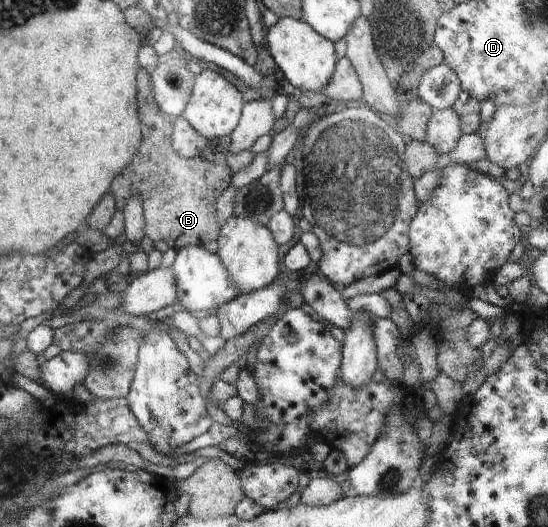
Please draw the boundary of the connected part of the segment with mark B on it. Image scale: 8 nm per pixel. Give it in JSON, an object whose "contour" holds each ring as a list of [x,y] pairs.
{"contour":[[[140,69],[140,117],[143,119],[144,141],[128,177],[116,181],[120,205],[128,205],[133,195],[143,199],[146,233],[154,242],[166,241],[177,253],[194,246],[208,245],[220,239],[223,224],[218,217],[218,202],[224,191],[233,185],[234,173],[225,159],[209,161],[202,157],[185,158],[174,145],[176,115],[164,113],[156,101],[155,82],[147,69]]]}

